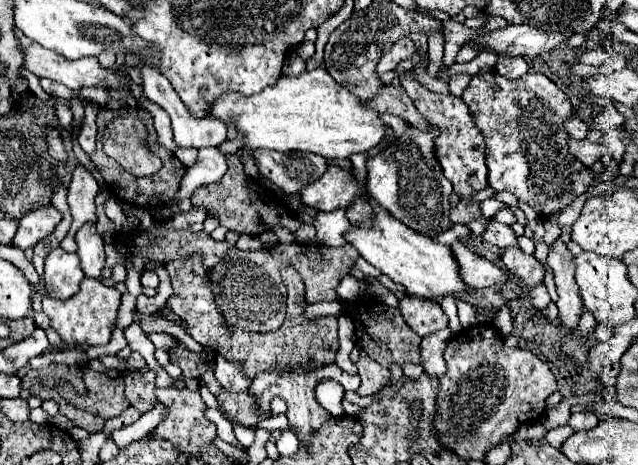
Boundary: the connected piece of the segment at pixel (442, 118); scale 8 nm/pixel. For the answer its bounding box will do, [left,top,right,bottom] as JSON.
[400,78,488,224]

